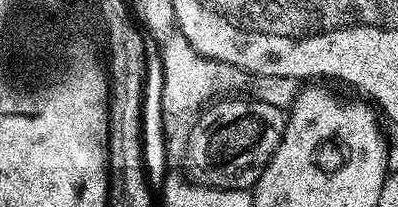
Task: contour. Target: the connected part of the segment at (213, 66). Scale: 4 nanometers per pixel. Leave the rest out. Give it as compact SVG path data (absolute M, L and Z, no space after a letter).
M176 31L171 40L163 44L162 51L162 89L160 107L170 117L180 117L194 108L215 100L217 97L240 93L242 89L252 87L254 96L274 102L282 87L282 81L273 75L255 75L251 77L240 67L232 66L216 59L207 59L197 53L195 46L183 32Z

